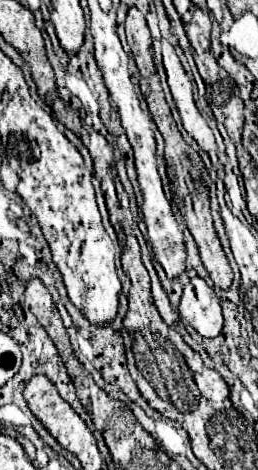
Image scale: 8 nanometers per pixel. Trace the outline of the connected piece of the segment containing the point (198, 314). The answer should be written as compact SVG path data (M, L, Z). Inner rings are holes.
M203 278L189 280L181 296L179 314L205 338L217 336L223 328L219 298Z

